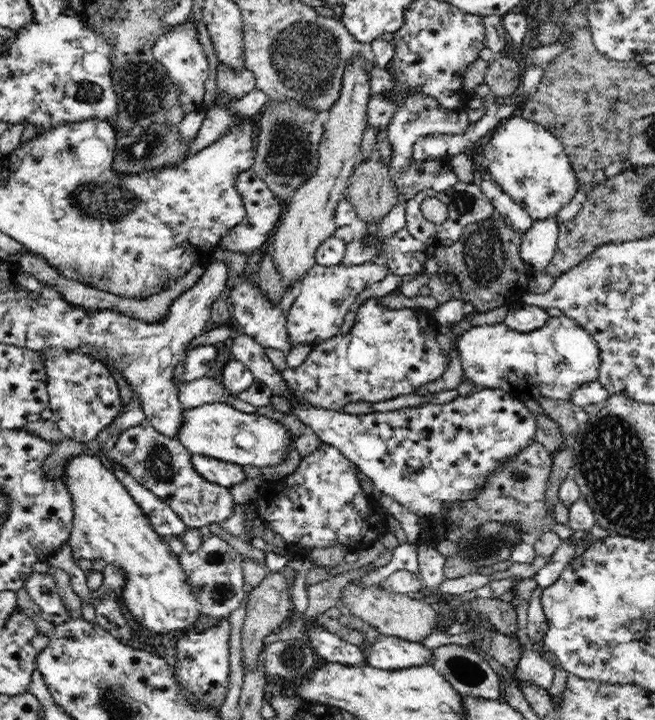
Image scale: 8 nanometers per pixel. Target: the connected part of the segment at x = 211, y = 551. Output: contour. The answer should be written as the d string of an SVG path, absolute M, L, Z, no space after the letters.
M210 536L203 540L197 552L178 558L182 571L186 573L188 585L192 589L192 593L196 595L196 601L200 604L201 616L219 620L233 614L234 610L240 607L244 600L244 561L230 544L218 536Z

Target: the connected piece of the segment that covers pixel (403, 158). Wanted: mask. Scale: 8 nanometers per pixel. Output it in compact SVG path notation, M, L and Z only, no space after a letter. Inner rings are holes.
M410 96L402 97L397 102L396 113L393 114L392 121L388 126L390 132L390 145L392 145L392 161L390 168L393 173L406 170L407 163L412 160L413 145L420 139L431 135L464 135L468 124L471 124L468 119L467 112L458 110L458 112L450 112L442 109L438 105L438 101L432 97L426 96Z

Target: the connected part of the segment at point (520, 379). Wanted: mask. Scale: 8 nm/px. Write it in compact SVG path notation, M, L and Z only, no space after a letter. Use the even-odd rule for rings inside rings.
M564 314L550 317L542 328L532 332L518 332L504 323L471 327L457 336L456 346L467 380L477 388L502 389L511 394L512 398L522 402L530 398L538 400L540 397L568 401L573 390L587 382L596 381L599 377L600 349L594 337Z

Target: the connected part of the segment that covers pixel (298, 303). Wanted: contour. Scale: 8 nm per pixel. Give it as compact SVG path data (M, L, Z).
M382 261L352 266L346 266L345 263L322 266L316 263L302 278L302 282L299 282L298 294L287 312L287 331L291 346L313 346L340 335L344 316L356 296L366 287L384 280L388 274L390 270Z

